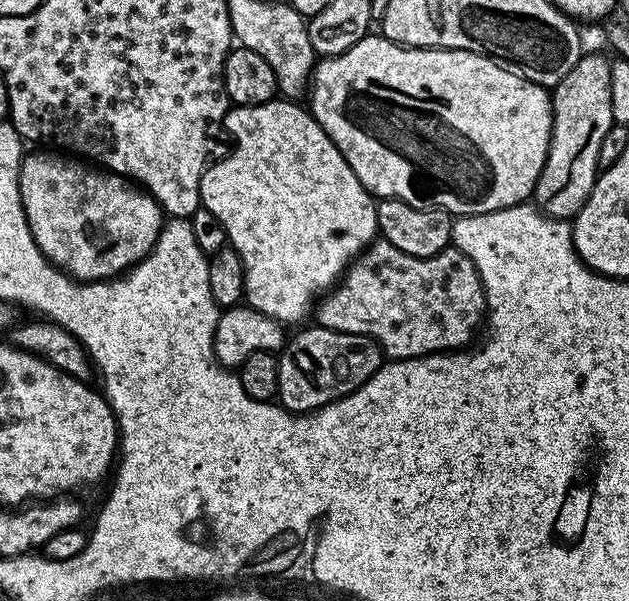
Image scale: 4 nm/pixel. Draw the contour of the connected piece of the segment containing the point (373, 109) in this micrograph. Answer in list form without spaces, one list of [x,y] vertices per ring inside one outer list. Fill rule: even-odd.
[[[368,33],[357,45],[345,53],[334,57],[323,57],[315,64],[309,84],[309,110],[311,116],[327,130],[327,135],[335,142],[339,152],[349,161],[353,173],[380,200],[405,199],[414,200],[415,191],[427,195],[426,202],[432,208],[450,213],[452,216],[480,215],[506,207],[517,207],[526,204],[535,194],[535,186],[541,177],[541,169],[549,153],[549,141],[553,129],[553,109],[551,108],[551,91],[540,83],[529,81],[517,73],[509,73],[507,67],[487,59],[484,55],[468,51],[448,51],[446,49],[428,49],[426,47],[406,48],[398,43],[390,43],[379,33]]]

